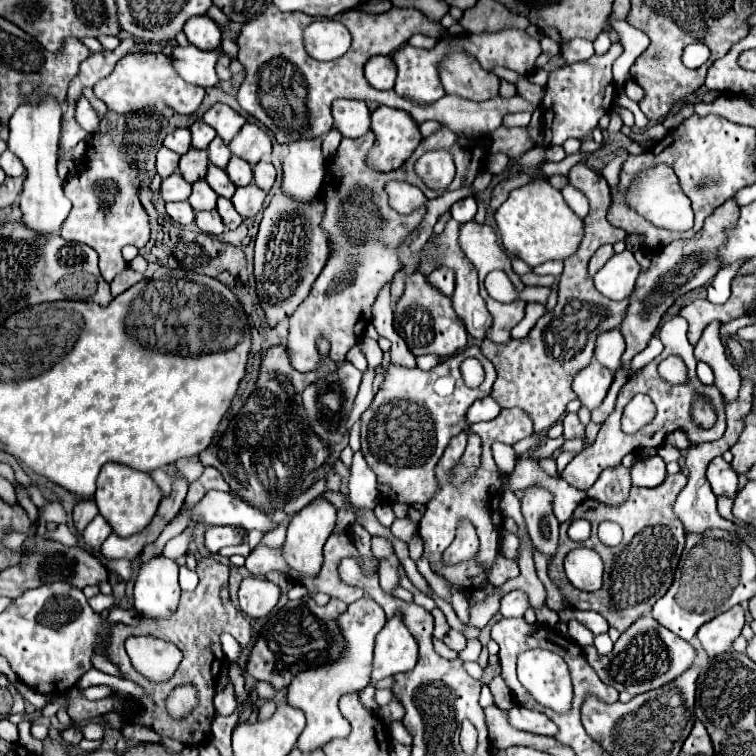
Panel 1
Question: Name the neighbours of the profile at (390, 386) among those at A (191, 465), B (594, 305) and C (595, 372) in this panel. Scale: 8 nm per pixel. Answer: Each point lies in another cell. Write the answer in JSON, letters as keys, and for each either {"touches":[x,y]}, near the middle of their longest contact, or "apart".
{"A":"apart","B":{"touches":[492,365]},"C":"apart"}

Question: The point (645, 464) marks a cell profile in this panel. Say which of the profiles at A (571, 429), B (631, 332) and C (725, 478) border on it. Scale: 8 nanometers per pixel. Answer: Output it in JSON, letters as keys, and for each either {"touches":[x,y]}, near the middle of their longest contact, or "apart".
{"A":"apart","B":"apart","C":"apart"}

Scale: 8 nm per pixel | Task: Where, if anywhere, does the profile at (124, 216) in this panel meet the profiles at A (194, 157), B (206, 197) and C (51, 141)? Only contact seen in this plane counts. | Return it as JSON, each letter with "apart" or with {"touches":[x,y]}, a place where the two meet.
{"A":"apart","B":"apart","C":{"touches":[70,206]}}

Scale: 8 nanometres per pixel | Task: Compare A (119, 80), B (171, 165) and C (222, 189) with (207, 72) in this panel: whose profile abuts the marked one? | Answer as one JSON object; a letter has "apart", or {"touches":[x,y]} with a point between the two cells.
{"A":{"touches":[182,77]},"B":"apart","C":"apart"}

